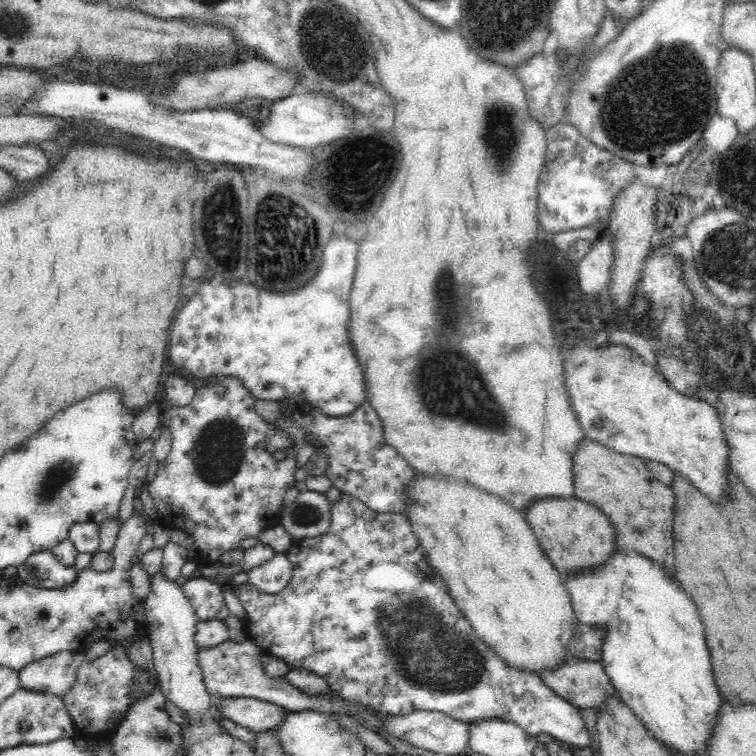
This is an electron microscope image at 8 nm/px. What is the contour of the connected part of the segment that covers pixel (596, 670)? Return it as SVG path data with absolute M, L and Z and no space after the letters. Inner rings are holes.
M568 656L554 671L543 671L538 674L544 685L550 688L559 698L566 700L574 707L598 708L605 704L605 699L615 695L610 679L601 666L600 661L588 662Z

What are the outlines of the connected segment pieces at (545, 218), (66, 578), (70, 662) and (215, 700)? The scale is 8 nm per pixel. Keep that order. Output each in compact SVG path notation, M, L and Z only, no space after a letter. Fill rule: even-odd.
M568 122L549 128L545 135L547 152L538 180L539 228L554 235L590 225L604 225L614 210L614 200L638 178L634 165L596 148Z
M51 550L31 554L16 567L16 578L38 588L64 588L78 572L76 567L64 566Z
M80 650L76 654L60 652L40 662L32 662L19 672L20 687L33 694L48 694L63 700L70 694L84 660L85 652Z
M212 697L211 704L222 718L227 718L256 735L270 731L286 714L281 707L254 698Z

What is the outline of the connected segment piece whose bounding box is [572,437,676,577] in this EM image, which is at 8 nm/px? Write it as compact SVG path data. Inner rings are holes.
M586 437L578 442L572 454L572 492L584 502L595 504L614 527L614 550L635 551L663 566L666 574L675 574L674 493L672 489L656 480L646 468L643 459L630 454L620 454Z

